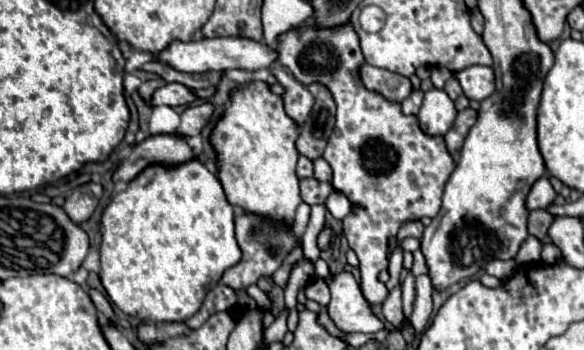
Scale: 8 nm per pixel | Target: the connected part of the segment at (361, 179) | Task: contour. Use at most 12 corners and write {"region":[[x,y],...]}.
{"region":[[351,23],[291,29],[277,61],[331,91],[323,159],[361,291],[389,291],[389,239],[435,217],[443,137],[359,83]]}

